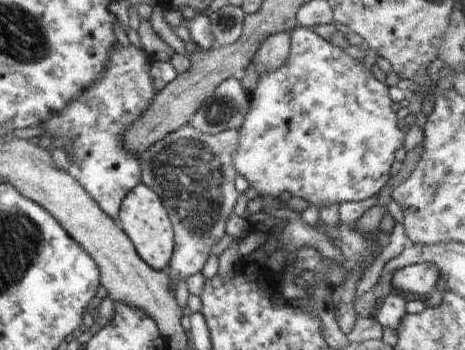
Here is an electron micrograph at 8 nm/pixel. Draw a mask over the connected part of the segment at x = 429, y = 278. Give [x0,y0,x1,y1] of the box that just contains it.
[388,264,439,295]

